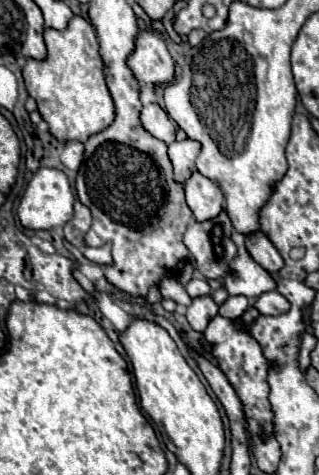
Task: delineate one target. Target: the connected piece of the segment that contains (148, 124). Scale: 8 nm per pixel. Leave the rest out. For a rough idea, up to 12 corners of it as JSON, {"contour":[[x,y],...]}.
{"contour":[[158,103],[144,105],[144,129],[164,143],[174,141],[176,125]]}

